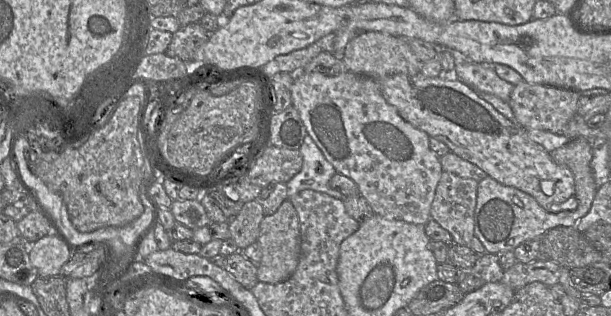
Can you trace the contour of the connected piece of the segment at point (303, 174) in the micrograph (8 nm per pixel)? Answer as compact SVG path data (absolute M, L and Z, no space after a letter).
M307 134L299 149L303 165L287 185L287 199L304 189L318 191L344 201L347 196L330 187L330 179L337 171L325 158L314 140Z

